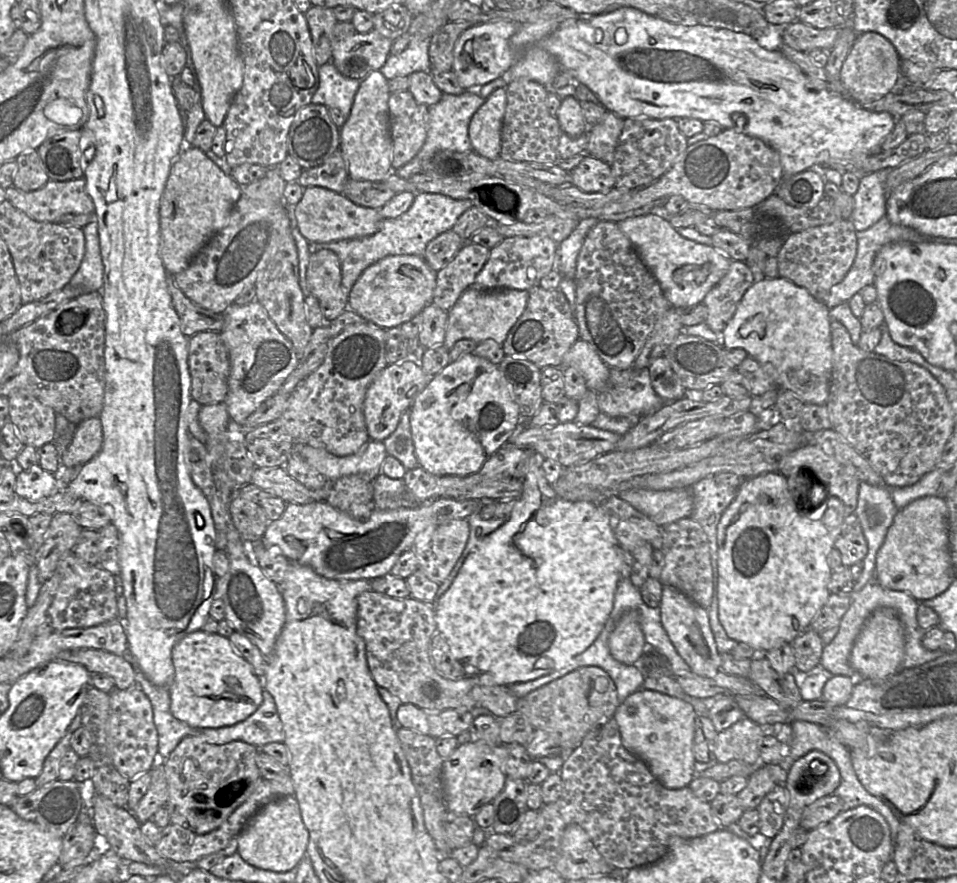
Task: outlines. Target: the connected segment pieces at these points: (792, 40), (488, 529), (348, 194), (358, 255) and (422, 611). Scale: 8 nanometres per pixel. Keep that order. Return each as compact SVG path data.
M796 20L784 26L782 40L783 44L803 53L814 49L830 51L839 32L840 28L817 29Z
M479 506L476 510L472 512L472 514L470 514L470 516L467 518L467 522L469 524L469 539L463 550L462 555L456 562L450 575L442 584L439 585L436 593L436 601L451 586L469 553L477 546L477 544L481 540L483 540L489 534L493 533L499 527L501 527L506 522L506 520L503 519L503 517L501 518L493 517L490 520L483 520L480 517L480 506Z
M349 179L346 181L342 195L356 205L379 210L396 193L389 189L384 182Z
M416 193L411 207L403 214L392 219L383 219L376 233L359 238L328 243L311 243L311 254L327 249L333 251L341 263L341 284L350 293L359 276L369 266L390 255L423 256L428 243L442 233L453 228L457 219L473 206L470 200L456 200L435 193Z
M374 591L363 592L358 597L357 634L365 641L367 665L376 685L399 698L402 704L413 704L427 713L471 711L476 707L471 696L472 677L465 676L458 681L444 679L432 665L430 647L435 633L434 604L420 602L410 596L395 599Z

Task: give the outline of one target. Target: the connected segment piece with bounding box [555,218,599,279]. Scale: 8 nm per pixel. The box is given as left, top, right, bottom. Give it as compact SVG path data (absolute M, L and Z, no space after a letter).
M596 218L578 221L572 233L558 244L557 263L555 269L569 279L574 279L579 251L588 232L598 223Z

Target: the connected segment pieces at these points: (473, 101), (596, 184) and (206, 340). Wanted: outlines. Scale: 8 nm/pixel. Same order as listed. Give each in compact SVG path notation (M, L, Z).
M465 91L459 95L443 93L441 99L428 107L427 135L418 154L407 164L393 171L402 179L408 180L412 175L421 173L423 162L440 150L468 152L472 150L468 127L474 113L483 105L485 99L476 91Z
M585 155L569 174L570 184L584 192L608 192L615 187L615 178L610 163L591 155Z
M204 331L189 338L188 364L191 374L191 395L200 405L225 401L228 392L230 358L220 332Z

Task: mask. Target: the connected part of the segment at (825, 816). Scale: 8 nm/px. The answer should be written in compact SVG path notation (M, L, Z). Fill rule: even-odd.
M837 795L819 798L803 810L800 827L811 831L828 823L844 811L844 802Z

